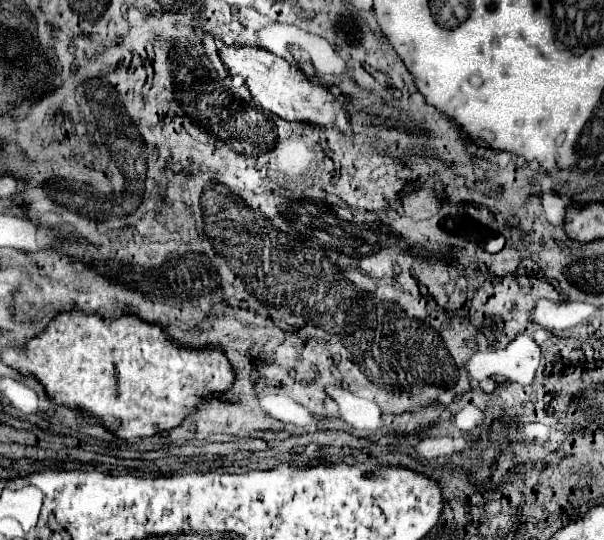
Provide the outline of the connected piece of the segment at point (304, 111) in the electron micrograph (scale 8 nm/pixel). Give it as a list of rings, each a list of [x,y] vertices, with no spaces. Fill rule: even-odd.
[[[224,45],[222,49],[218,49],[218,55],[222,57],[222,63],[226,65],[232,77],[236,75],[244,77],[258,105],[280,115],[286,121],[334,127],[338,111],[346,109],[348,103],[346,95],[332,95],[332,91],[326,89],[324,85],[312,83],[302,69],[288,63],[284,57],[278,57],[258,47],[234,47],[234,45]]]

